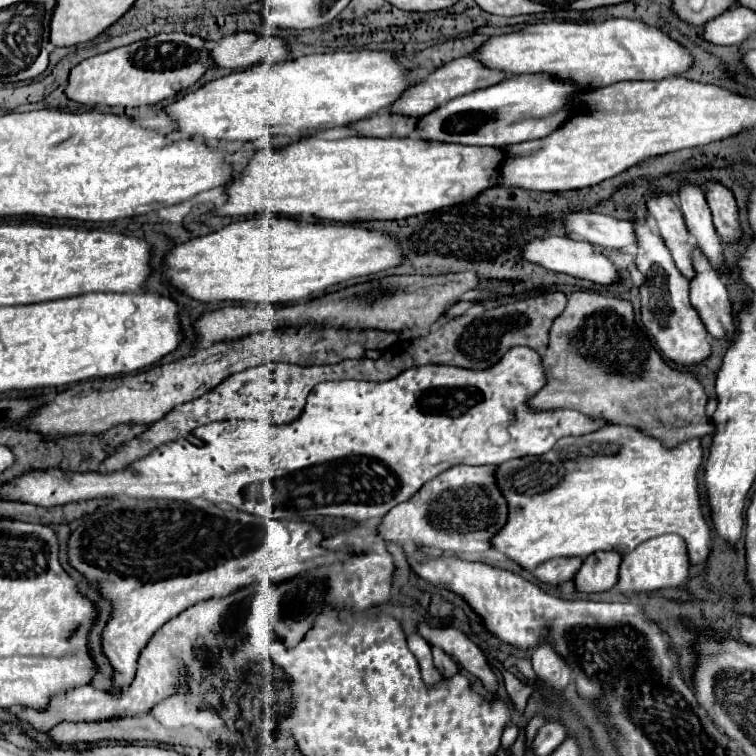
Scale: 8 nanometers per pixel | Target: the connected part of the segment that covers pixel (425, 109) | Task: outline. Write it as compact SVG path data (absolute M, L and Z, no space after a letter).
M461 57L461 59L453 59L449 63L443 63L441 67L437 67L431 75L427 75L425 79L413 83L391 107L389 111L391 113L397 113L397 115L407 115L407 117L419 117L419 115L427 115L429 111L433 111L435 107L459 97L459 95L465 95L465 93L471 93L471 91L477 91L477 89L485 89L485 87L491 87L493 83L499 83L503 81L505 75L497 69L487 69L483 67L481 63L477 63L473 57Z

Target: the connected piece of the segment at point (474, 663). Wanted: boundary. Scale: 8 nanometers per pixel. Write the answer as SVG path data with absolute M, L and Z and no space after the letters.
M429 623L417 625L419 633L431 643L439 645L445 653L449 653L461 667L465 667L469 673L479 677L489 693L497 691L497 677L493 675L491 667L487 665L485 655L479 651L479 647L459 629L439 629Z

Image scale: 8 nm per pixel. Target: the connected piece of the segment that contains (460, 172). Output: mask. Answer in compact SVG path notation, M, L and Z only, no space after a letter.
M307 137L295 143L289 143L281 149L273 149L273 147L265 147L259 149L251 155L249 163L237 171L233 175L233 181L227 183L225 189L225 203L221 207L217 207L213 211L213 215L221 215L221 217L247 217L247 215L283 215L283 217L301 217L301 215L311 215L315 219L325 219L325 221L375 221L375 219L405 219L411 215L419 215L419 213L429 213L441 207L449 207L455 203L461 203L465 199L469 199L471 195L477 195L479 191L485 191L489 187L493 187L493 175L495 175L495 167L499 167L501 159L499 159L499 149L497 147L467 147L467 145L453 145L453 143L437 143L437 141L423 141L423 139L371 139L371 137L345 137L345 139L317 139L317 137Z

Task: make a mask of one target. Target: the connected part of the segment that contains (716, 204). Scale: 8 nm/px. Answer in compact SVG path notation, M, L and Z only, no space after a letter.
M707 181L705 197L711 207L717 233L725 243L733 243L735 237L739 237L739 209L731 189L719 181Z

